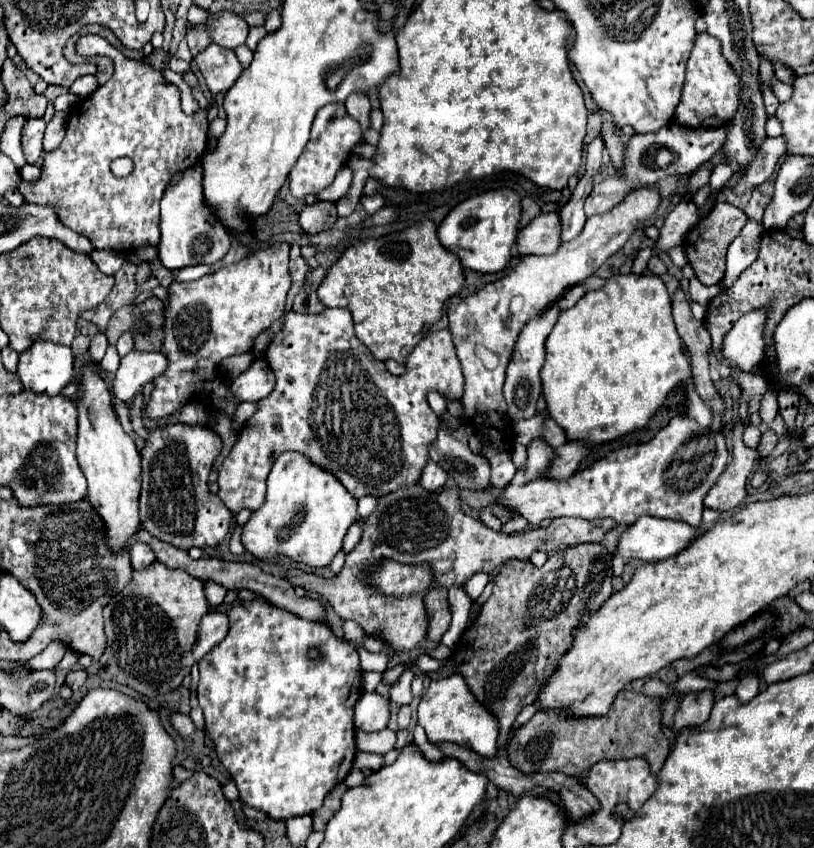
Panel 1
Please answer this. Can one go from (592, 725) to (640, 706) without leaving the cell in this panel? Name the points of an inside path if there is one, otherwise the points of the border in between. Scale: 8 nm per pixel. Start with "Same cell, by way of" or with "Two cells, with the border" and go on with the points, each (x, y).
Same cell, by way of (621, 734)

